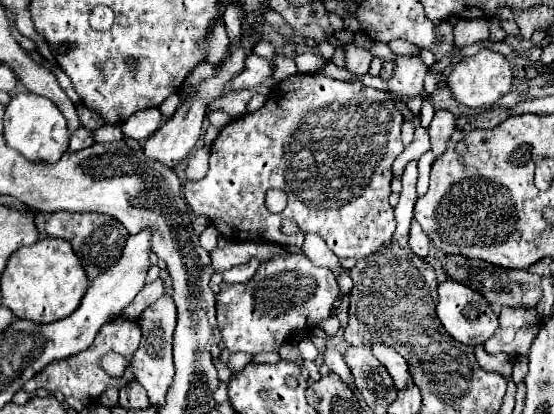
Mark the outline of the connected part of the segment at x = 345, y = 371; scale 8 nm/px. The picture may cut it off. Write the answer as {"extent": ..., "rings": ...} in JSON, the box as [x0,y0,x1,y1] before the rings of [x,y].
{"extent":[323,347,353,385],"rings":[[[327,347],[323,351],[323,361],[325,365],[335,371],[339,377],[343,377],[343,381],[347,381],[347,385],[353,385],[353,377],[351,377],[351,371],[347,367],[347,363],[343,361],[343,355],[335,349],[335,347]]]}

